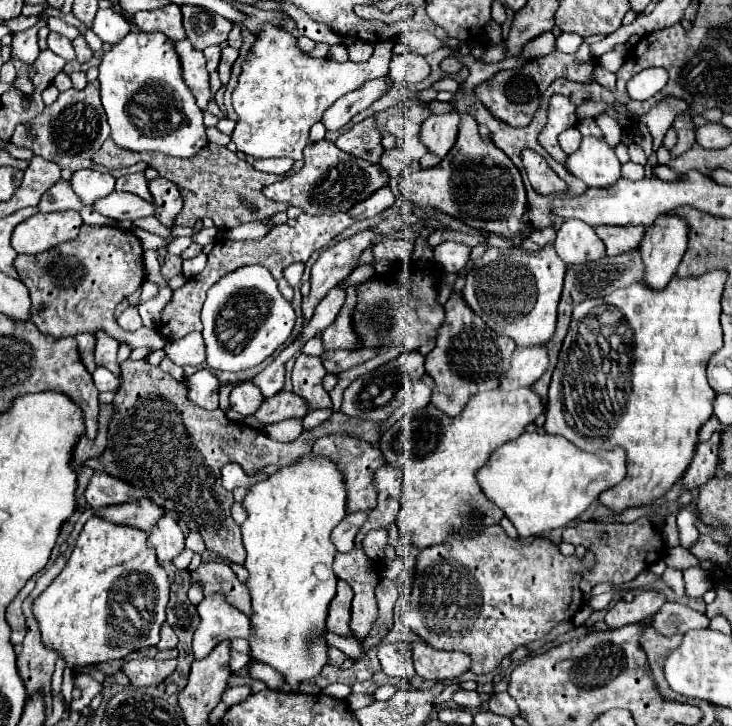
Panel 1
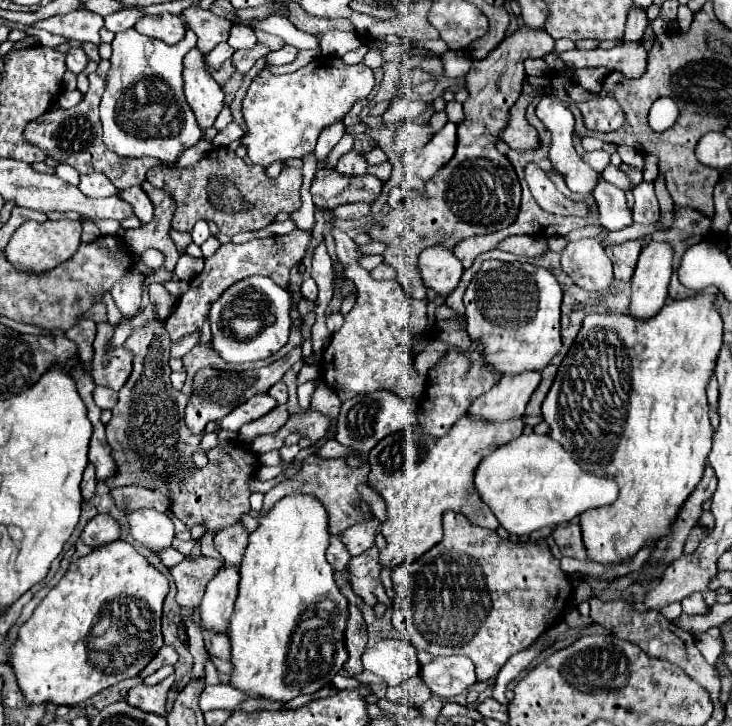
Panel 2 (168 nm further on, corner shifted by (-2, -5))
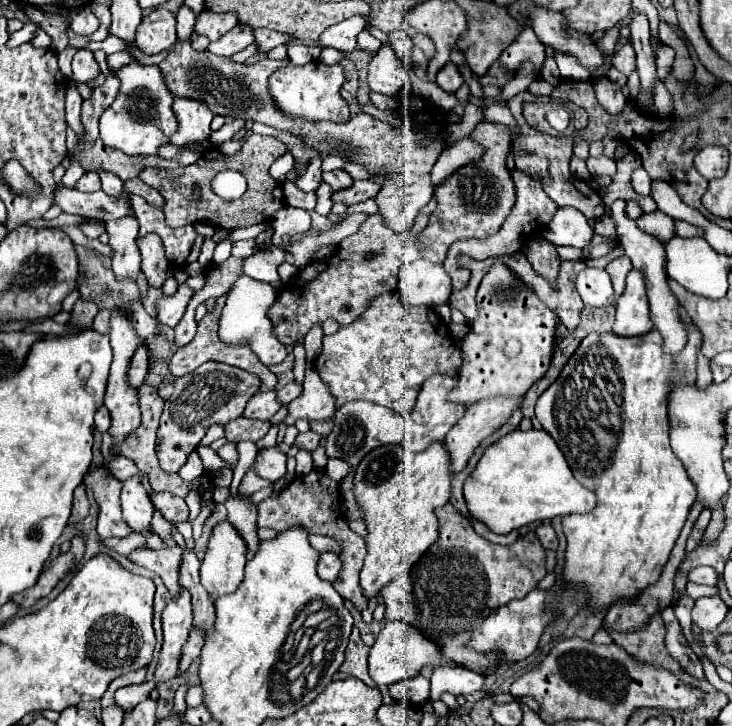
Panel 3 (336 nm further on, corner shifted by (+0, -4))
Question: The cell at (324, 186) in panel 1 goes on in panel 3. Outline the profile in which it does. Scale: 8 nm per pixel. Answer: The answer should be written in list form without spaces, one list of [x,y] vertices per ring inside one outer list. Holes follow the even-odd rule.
[[[355,180],[351,188],[333,192],[331,198],[333,198],[333,202],[341,202],[345,206],[351,206],[351,204],[375,198],[377,192],[379,192],[379,184],[375,184],[373,180]]]

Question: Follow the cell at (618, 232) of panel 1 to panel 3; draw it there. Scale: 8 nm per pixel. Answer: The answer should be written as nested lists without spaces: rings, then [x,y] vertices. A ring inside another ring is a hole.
[[[627,256],[617,258],[617,260],[613,260],[613,262],[607,264],[607,272],[609,272],[611,280],[613,280],[615,296],[621,296],[621,294],[623,294],[623,290],[625,290],[625,278],[627,278],[627,274],[631,272],[631,268],[633,268],[633,266],[631,266],[631,262],[627,260]]]

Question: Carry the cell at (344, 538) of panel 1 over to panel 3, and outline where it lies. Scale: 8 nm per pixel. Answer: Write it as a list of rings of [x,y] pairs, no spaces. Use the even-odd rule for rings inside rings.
[[[325,552],[319,556],[319,566],[317,566],[317,574],[319,578],[327,580],[327,582],[333,582],[337,578],[341,570],[341,560],[337,554],[331,554],[331,552]]]

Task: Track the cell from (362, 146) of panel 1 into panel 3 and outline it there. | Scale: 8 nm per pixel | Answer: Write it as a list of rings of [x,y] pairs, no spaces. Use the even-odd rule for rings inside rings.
[[[331,170],[331,172],[325,172],[323,174],[323,182],[329,184],[333,190],[343,190],[347,186],[351,186],[351,176],[343,170]]]

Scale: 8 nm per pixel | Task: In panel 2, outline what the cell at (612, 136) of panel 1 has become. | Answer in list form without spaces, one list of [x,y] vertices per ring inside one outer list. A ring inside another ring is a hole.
[[[619,145],[617,147],[617,153],[621,155],[621,161],[627,163],[627,165],[637,165],[639,169],[643,169],[643,155],[633,151],[633,147],[625,147],[625,145]]]

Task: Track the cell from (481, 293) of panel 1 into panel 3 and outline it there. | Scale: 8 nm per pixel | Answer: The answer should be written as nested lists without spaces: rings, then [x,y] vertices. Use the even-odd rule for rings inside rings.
[[[495,264],[483,278],[477,292],[477,306],[479,318],[473,322],[471,332],[461,342],[463,366],[455,390],[451,390],[449,394],[451,404],[471,406],[475,402],[497,396],[523,396],[531,388],[531,384],[543,378],[551,364],[551,350],[555,344],[555,328],[559,318],[537,298],[537,294],[533,294],[523,282],[519,282],[505,264]]]

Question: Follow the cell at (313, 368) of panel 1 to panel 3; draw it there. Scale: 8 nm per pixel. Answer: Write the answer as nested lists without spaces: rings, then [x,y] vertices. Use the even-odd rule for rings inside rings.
[[[305,432],[305,434],[299,434],[299,436],[295,438],[295,446],[297,446],[299,450],[313,452],[313,450],[319,446],[319,440],[321,440],[319,434],[315,434],[315,432]]]

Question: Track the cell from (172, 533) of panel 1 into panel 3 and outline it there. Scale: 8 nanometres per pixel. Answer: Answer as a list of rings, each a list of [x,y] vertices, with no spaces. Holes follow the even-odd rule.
[[[139,476],[123,480],[121,488],[121,506],[123,506],[123,516],[127,524],[141,534],[147,534],[151,528],[151,518],[153,518],[153,504],[139,480]]]

